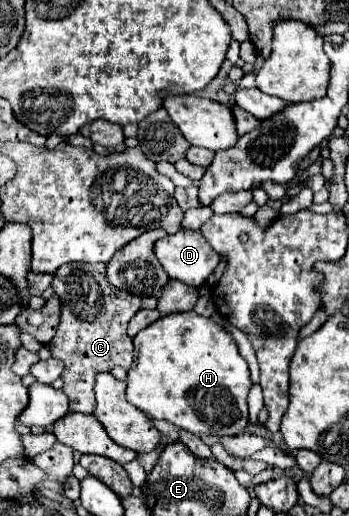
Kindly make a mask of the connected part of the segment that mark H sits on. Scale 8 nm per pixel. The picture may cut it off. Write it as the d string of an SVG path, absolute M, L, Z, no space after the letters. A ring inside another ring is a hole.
M193 311L171 313L149 325L133 339L135 359L127 375L127 401L151 419L163 419L199 437L225 437L243 433L247 427L247 391L251 387L249 367L239 355L233 337L215 321Z

